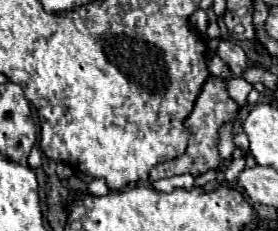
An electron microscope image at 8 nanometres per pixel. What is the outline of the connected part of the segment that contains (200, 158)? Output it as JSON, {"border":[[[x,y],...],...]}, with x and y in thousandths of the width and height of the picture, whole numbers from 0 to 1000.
{"border":[[[748,333],[748,351],[734,359],[698,481],[683,489],[683,506],[669,515],[669,550],[683,558],[683,602],[676,602],[676,645],[655,680],[619,688],[619,697],[590,697],[561,723],[547,723],[540,740],[540,775],[568,784],[568,775],[597,775],[619,758],[655,758],[655,749],[683,749],[691,766],[712,766],[755,732],[784,732],[791,714],[791,671],[784,671],[784,558],[806,524],[842,524],[856,498],[856,455],[827,429],[806,359],[777,333]]]}

